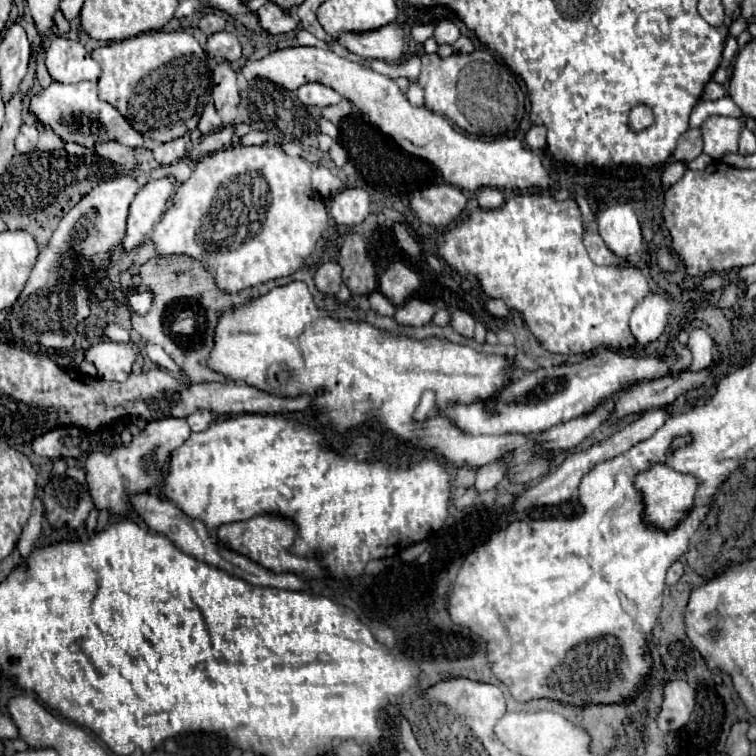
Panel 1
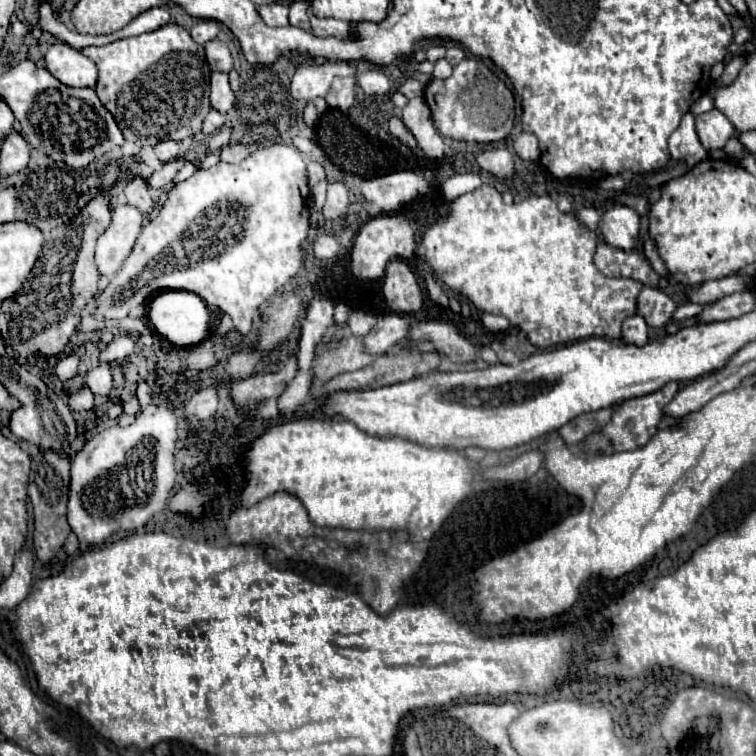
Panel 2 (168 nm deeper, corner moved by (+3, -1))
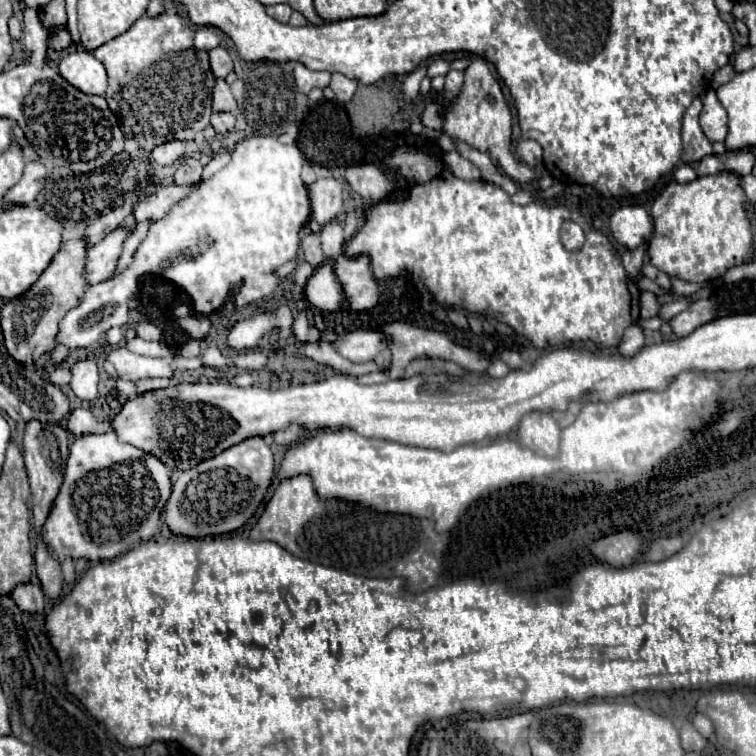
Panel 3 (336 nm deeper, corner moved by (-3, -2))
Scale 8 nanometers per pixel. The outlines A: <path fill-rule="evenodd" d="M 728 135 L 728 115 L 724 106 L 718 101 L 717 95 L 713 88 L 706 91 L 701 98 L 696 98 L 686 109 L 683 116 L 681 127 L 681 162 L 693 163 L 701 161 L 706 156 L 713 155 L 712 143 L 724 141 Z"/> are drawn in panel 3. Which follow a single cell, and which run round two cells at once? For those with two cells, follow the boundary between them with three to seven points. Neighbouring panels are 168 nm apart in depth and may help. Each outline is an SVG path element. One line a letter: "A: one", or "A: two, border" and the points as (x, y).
A: two, border (701, 98), (702, 108), (698, 117), (699, 127), (703, 134), (712, 142)

